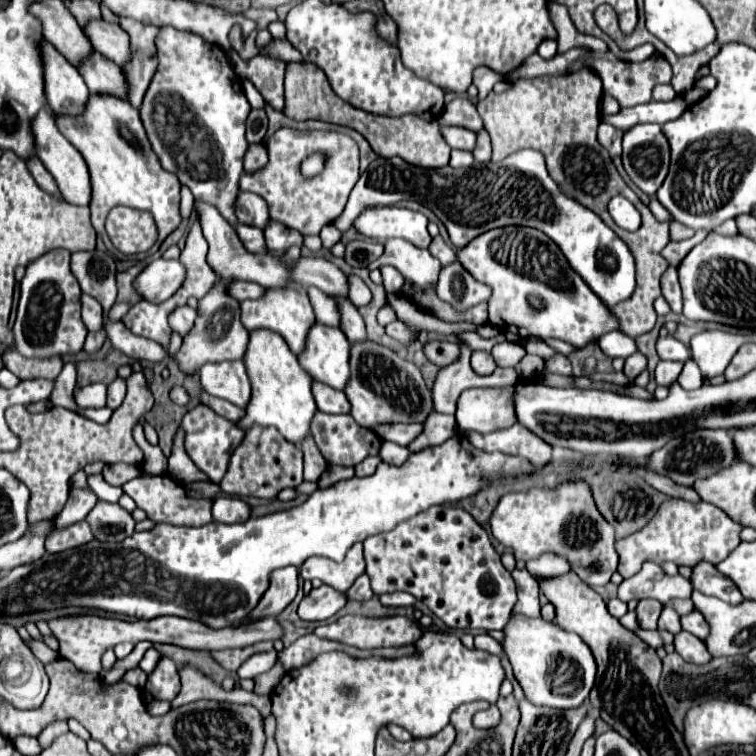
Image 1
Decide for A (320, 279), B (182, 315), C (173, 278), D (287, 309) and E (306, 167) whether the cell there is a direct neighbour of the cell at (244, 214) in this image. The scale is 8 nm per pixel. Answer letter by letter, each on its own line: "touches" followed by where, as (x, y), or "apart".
A: apart
B: apart
C: apart
D: apart
E: apart

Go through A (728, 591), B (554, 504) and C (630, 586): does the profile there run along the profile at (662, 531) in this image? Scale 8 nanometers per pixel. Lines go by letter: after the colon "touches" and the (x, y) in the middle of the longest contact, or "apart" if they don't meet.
A: touches (703, 561)
B: touches (617, 554)
C: touches (642, 566)

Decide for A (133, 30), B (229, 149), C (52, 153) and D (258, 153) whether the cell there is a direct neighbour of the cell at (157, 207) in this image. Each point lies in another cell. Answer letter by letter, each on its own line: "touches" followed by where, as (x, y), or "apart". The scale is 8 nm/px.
A: touches (133, 105)
B: touches (154, 150)
C: touches (81, 156)
D: apart

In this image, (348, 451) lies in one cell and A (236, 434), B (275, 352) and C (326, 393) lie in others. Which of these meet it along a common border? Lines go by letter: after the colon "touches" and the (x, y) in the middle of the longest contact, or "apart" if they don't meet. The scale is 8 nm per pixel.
A: apart
B: touches (311, 423)
C: touches (333, 414)

